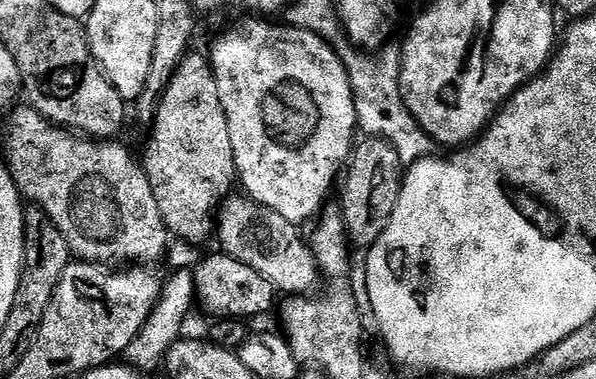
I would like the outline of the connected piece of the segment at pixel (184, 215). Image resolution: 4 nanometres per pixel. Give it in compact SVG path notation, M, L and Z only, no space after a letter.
M198 50L190 51L189 55L183 58L183 62L171 78L171 82L168 87L165 88L165 93L161 96L161 102L155 113L154 119L156 120L153 126L153 133L149 136L149 146L145 152L145 160L143 156L143 167L145 173L149 175L151 190L155 194L155 202L159 202L159 210L165 219L166 228L169 229L170 233L172 233L176 239L178 236L179 239L186 240L189 244L201 244L209 235L211 235L211 237L214 235L218 211L234 191L232 190L233 184L235 188L235 185L238 183L235 154L231 150L231 130L227 130L227 114L223 110L223 102L219 102L219 86L217 85L217 79L213 73L213 65L210 57L206 55L206 53L204 56L203 53L197 51Z

